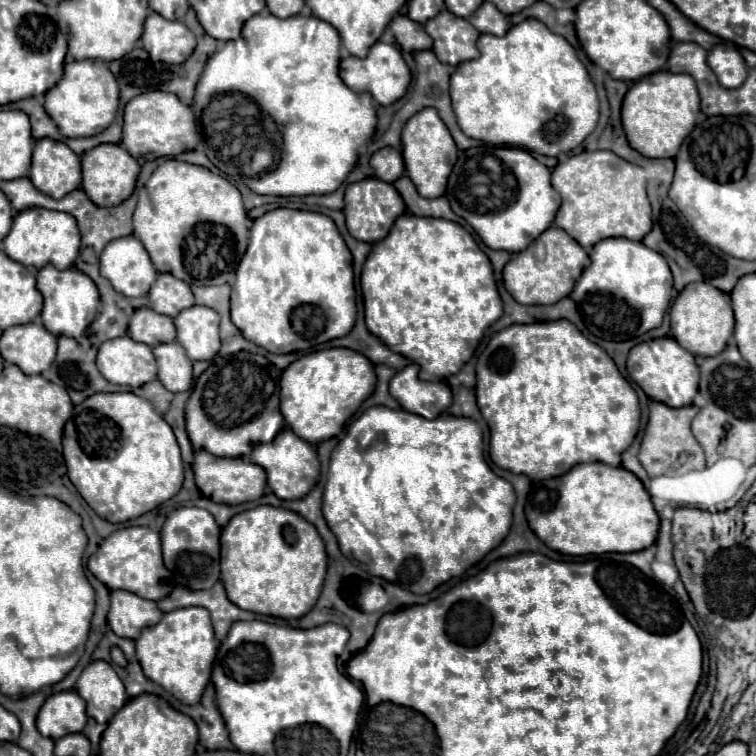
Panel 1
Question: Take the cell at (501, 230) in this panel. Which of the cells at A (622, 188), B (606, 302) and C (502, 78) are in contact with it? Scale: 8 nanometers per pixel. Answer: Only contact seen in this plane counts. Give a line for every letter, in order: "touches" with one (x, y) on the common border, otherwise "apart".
A: touches (559, 195)
B: apart
C: touches (514, 146)

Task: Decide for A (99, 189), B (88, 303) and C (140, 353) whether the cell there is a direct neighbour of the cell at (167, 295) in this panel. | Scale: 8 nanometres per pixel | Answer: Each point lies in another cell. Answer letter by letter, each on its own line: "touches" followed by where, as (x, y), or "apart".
A: apart
B: apart
C: apart

